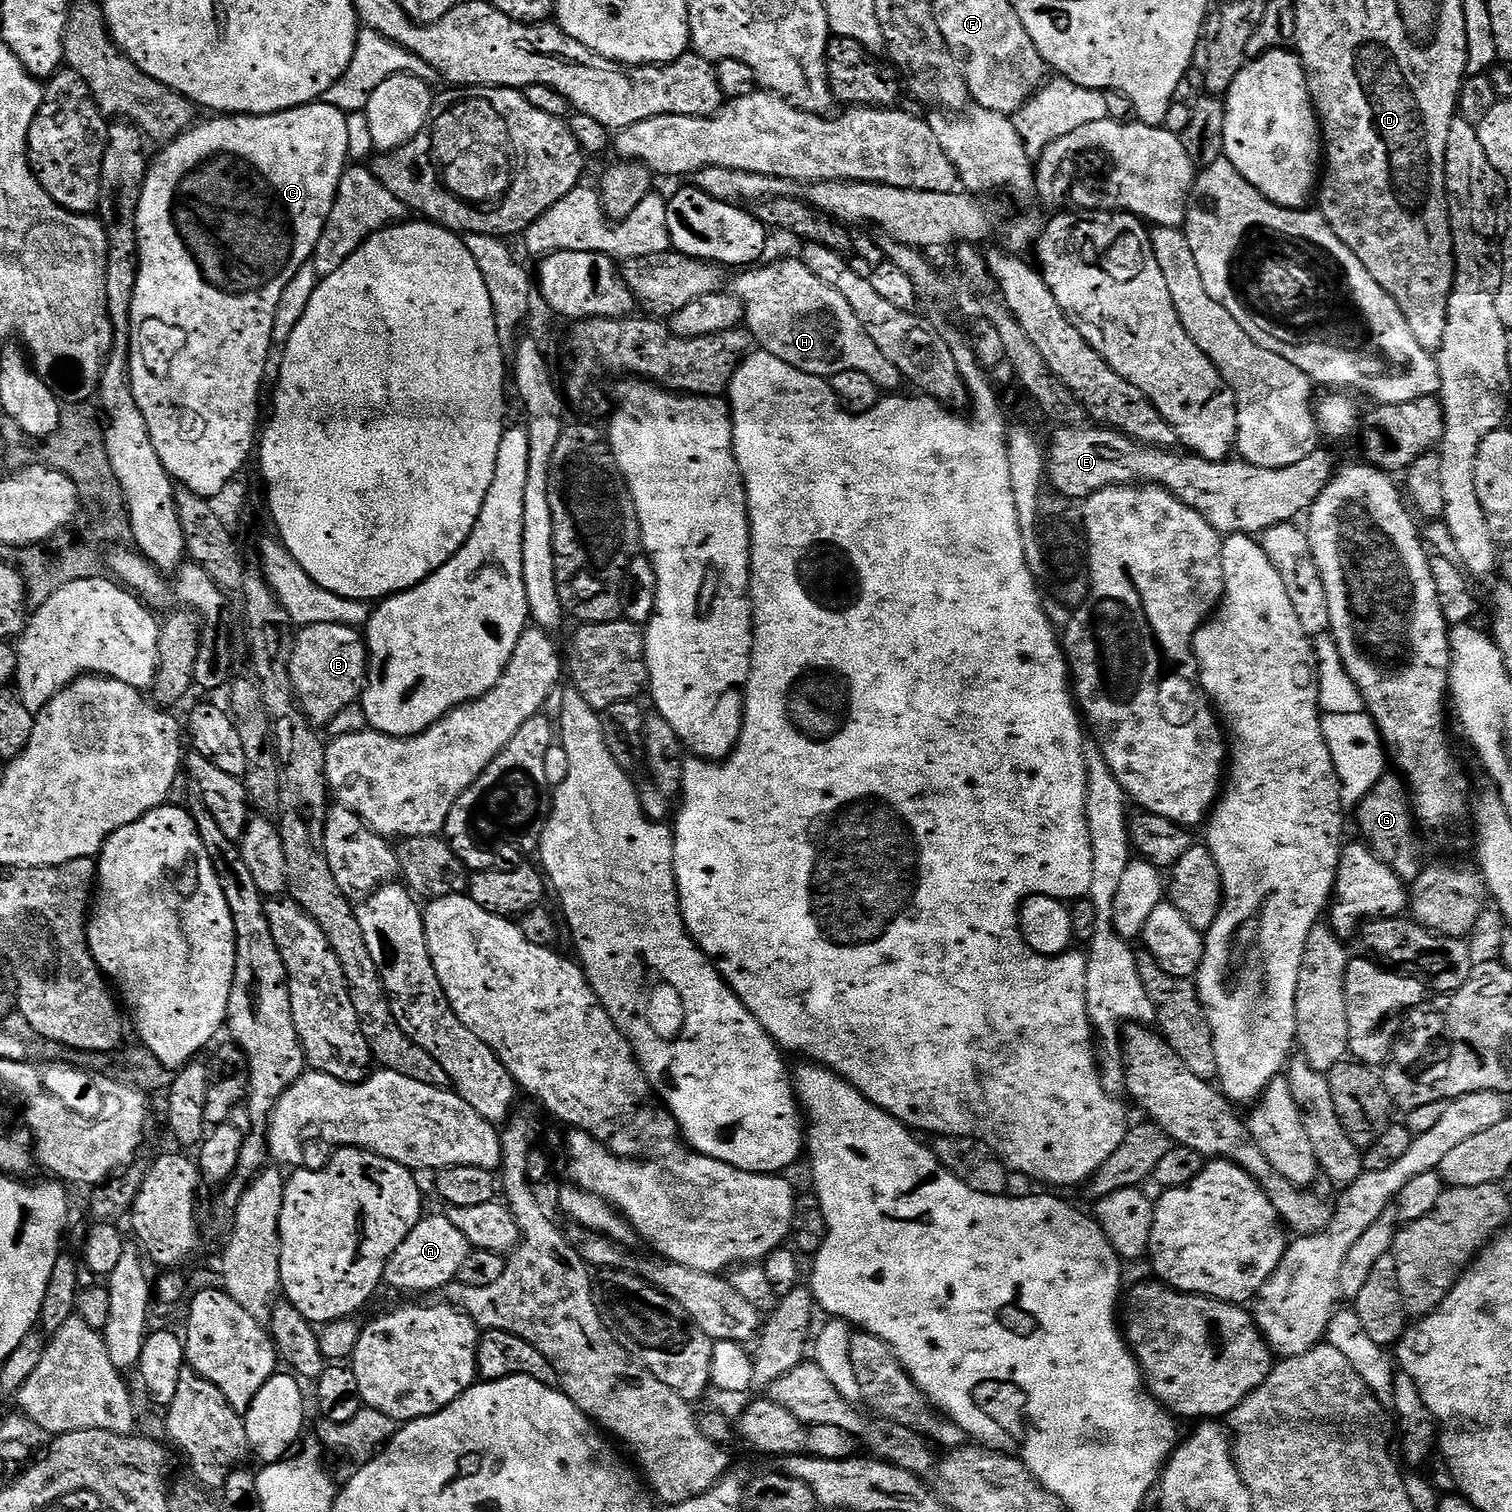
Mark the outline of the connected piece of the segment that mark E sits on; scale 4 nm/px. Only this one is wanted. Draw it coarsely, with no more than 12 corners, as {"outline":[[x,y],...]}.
{"outline":[[1060,426],[1051,491],[1083,502],[1156,484],[1221,537],[1303,517],[1338,464],[1285,468],[1152,448],[1107,426]]}

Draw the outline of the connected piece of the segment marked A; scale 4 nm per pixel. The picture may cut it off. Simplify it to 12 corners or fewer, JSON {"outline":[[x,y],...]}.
{"outline":[[425,1215],[394,1250],[383,1283],[404,1292],[455,1281],[468,1240]]}

